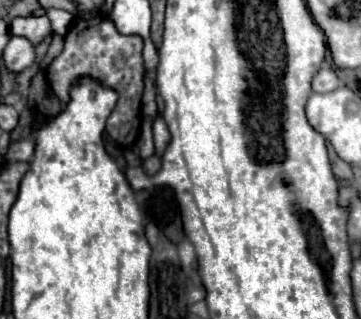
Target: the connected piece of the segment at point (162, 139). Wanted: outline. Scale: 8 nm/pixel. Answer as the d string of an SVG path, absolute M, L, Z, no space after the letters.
M158 116L158 118L154 120L154 146L156 146L156 154L158 154L158 156L164 154L168 142L170 142L170 132L168 132L168 128L166 128L166 124L164 124L164 118Z

